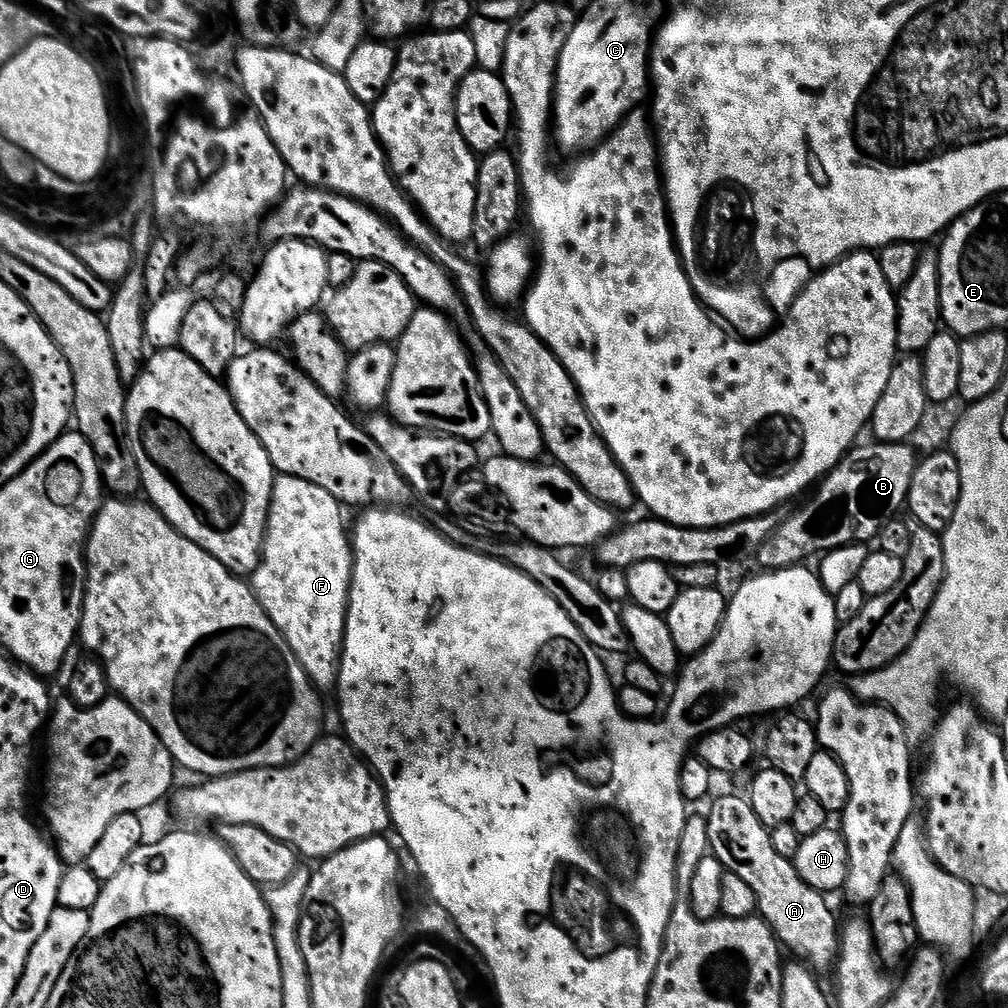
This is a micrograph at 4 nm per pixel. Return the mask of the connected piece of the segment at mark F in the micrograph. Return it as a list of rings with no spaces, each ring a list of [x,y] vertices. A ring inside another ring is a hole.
[[[277,475],[272,481],[272,501],[268,511],[268,530],[264,534],[264,547],[260,553],[260,564],[250,576],[252,590],[262,606],[262,610],[268,615],[270,622],[274,622],[274,626],[278,626],[278,630],[282,634],[282,638],[286,638],[290,650],[294,650],[294,658],[298,658],[302,670],[306,670],[310,682],[317,690],[325,690],[324,688],[328,688],[328,690],[335,689],[336,679],[340,677],[340,655],[344,649],[344,631],[346,630],[346,618],[348,617],[348,595],[352,585],[352,541],[349,529],[347,527],[344,529],[344,513],[346,513],[345,509],[335,500],[334,495],[328,494],[326,490],[322,490],[322,487],[314,485],[313,482],[304,481],[302,478]]]

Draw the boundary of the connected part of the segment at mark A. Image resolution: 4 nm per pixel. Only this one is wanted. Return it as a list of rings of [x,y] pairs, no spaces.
[[[743,795],[740,796],[720,796],[716,801],[711,801],[712,809],[706,812],[708,818],[708,833],[710,842],[708,843],[711,855],[719,858],[722,866],[727,871],[738,874],[738,878],[745,880],[754,890],[757,913],[772,927],[772,933],[780,941],[785,949],[793,952],[797,961],[803,962],[817,974],[823,972],[831,973],[836,967],[836,957],[840,955],[840,930],[841,925],[836,924],[836,916],[832,913],[832,908],[828,905],[829,897],[823,892],[814,890],[798,874],[793,861],[782,858],[782,854],[777,854],[774,850],[772,833],[762,822],[758,822],[758,814],[750,806],[750,802]]]

